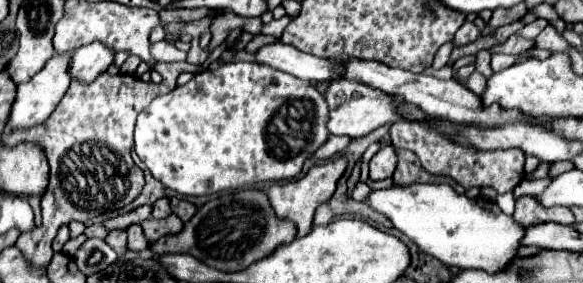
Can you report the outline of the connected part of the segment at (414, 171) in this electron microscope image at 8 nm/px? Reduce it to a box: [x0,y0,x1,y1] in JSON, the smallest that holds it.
[393,151,465,194]

